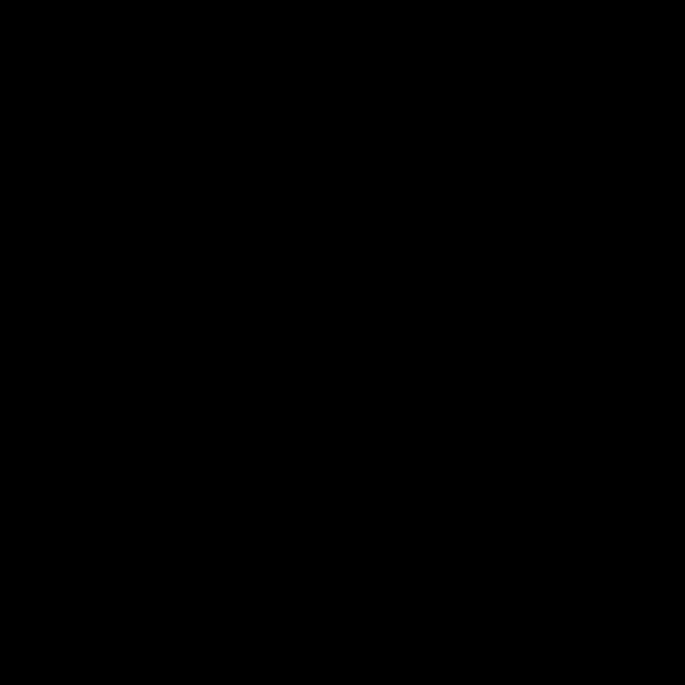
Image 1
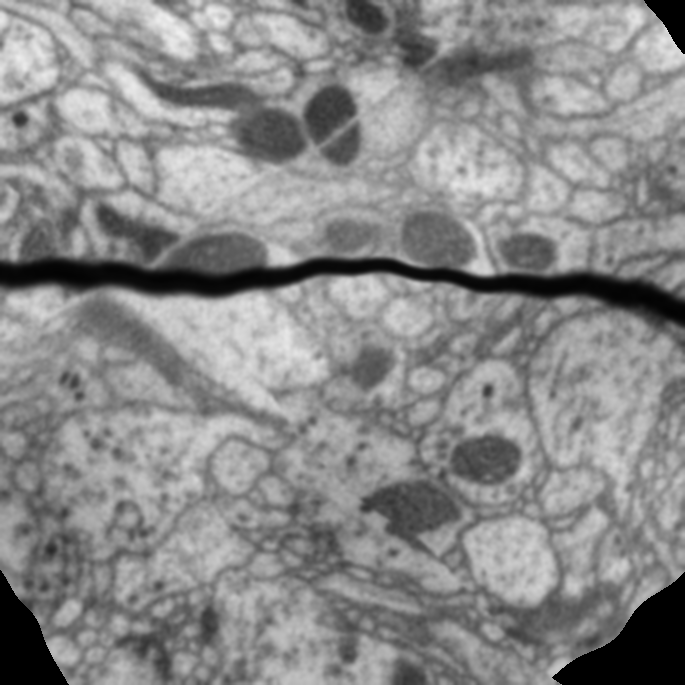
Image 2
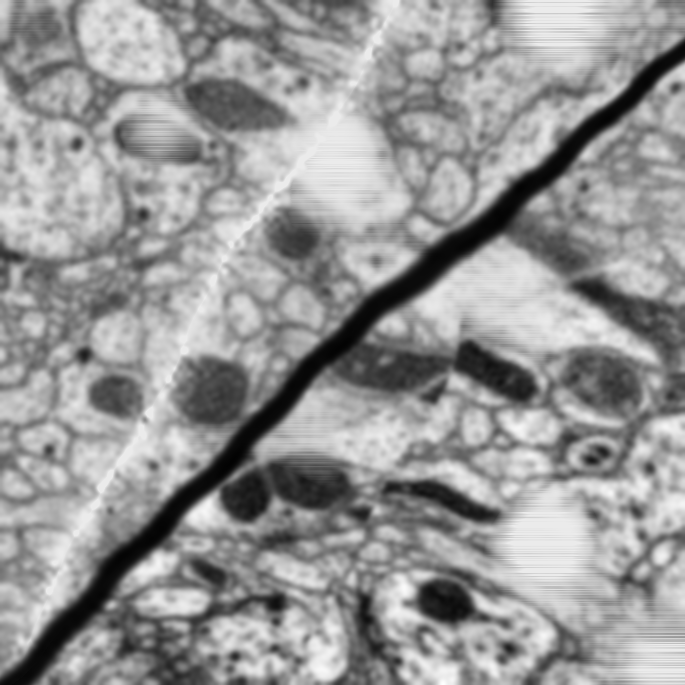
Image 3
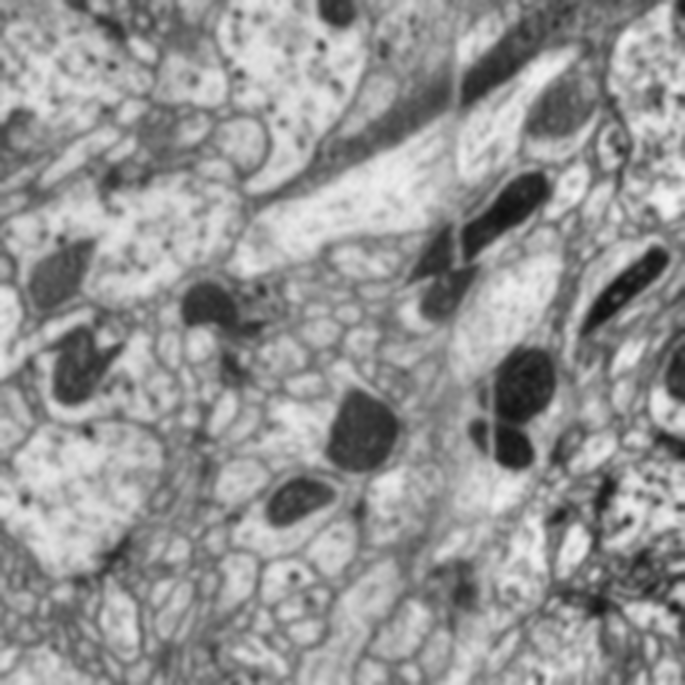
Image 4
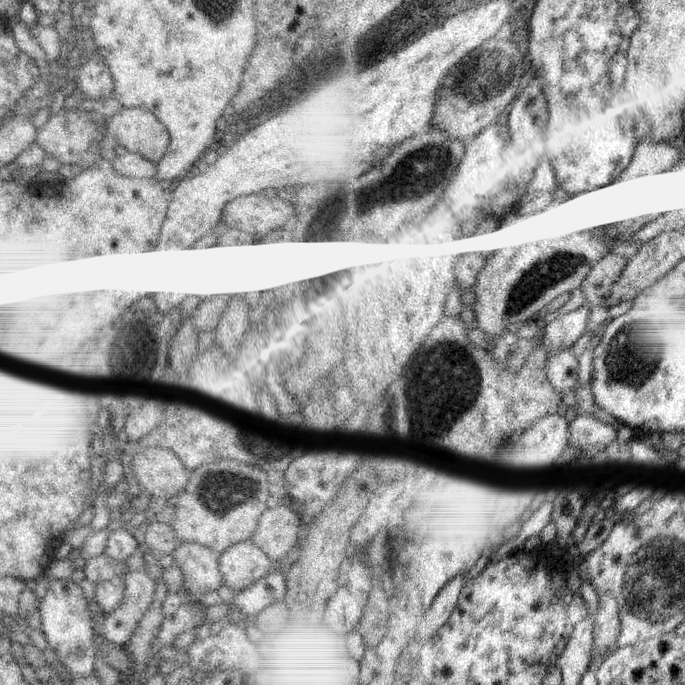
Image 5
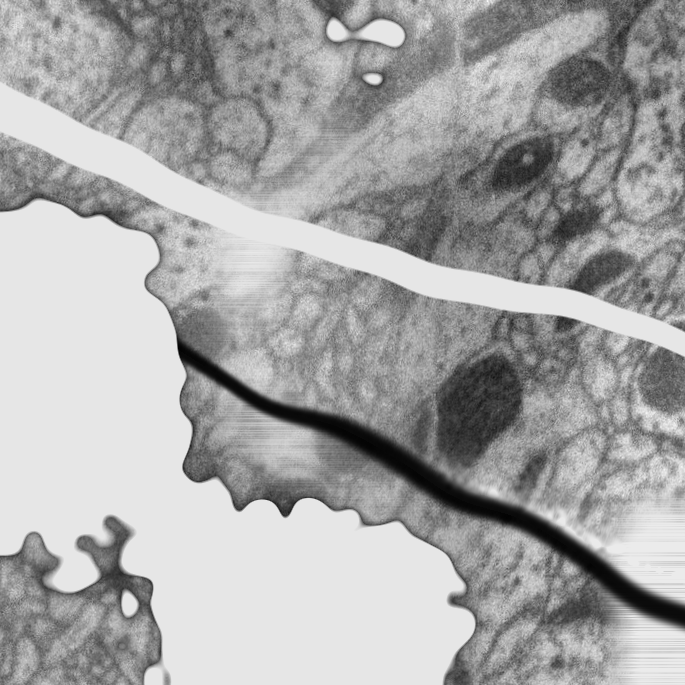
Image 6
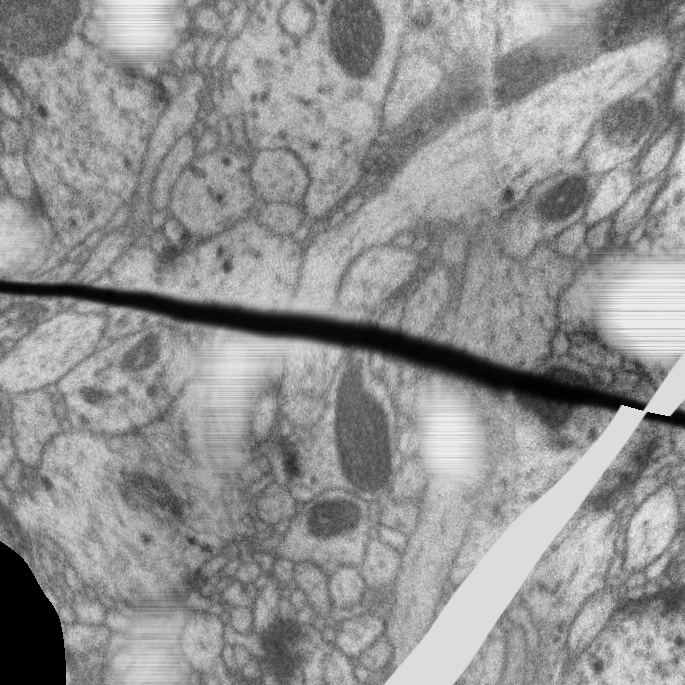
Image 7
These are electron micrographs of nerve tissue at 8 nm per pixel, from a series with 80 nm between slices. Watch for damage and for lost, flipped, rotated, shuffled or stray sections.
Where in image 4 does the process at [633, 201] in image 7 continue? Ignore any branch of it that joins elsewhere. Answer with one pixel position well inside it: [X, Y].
[592, 211]

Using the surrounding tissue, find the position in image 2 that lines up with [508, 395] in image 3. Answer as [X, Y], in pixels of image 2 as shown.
[107, 199]

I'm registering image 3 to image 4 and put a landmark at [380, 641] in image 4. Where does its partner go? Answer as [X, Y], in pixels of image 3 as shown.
[46, 537]

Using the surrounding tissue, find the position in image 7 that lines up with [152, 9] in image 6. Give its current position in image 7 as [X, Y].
[183, 73]

